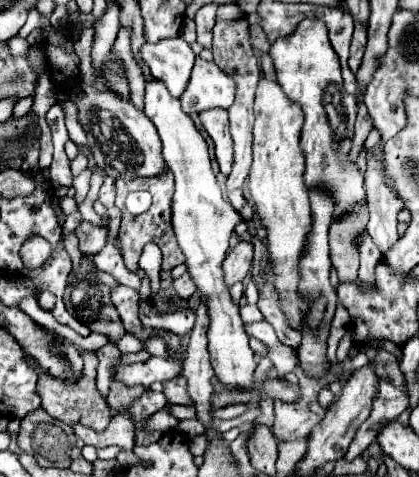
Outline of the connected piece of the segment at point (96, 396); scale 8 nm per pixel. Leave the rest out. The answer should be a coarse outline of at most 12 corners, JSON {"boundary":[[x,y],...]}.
{"boundary":[[82,351],[83,376],[64,386],[38,378],[42,408],[52,418],[96,432],[110,424],[106,400],[96,390],[99,361]]}

